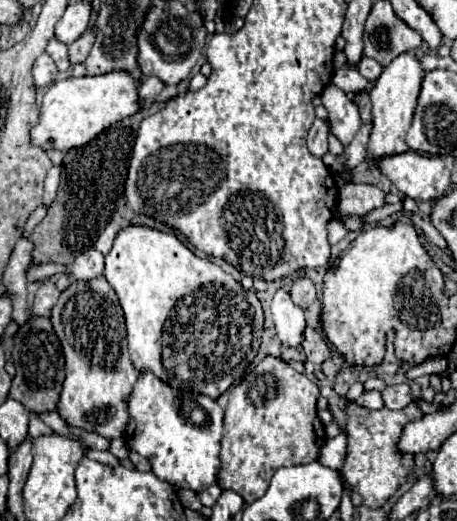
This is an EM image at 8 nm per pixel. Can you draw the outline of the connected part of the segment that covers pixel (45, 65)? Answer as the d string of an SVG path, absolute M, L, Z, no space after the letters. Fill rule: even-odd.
M42 53L34 67L32 67L32 75L34 75L34 83L38 87L46 87L50 83L56 81L56 75L58 75L58 69L56 69L56 63L52 61L52 57L48 53Z

